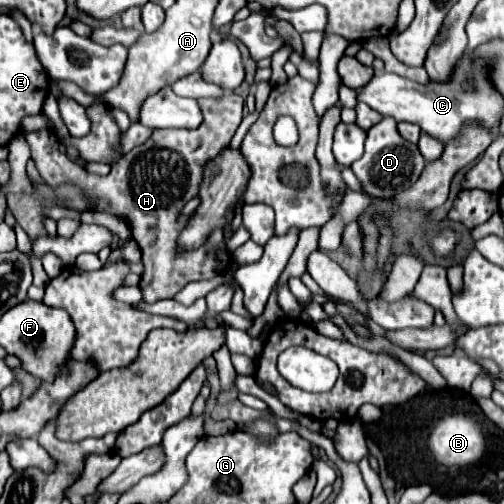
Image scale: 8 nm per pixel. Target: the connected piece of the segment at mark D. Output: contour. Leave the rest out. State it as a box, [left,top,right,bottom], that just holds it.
[352,117,426,197]

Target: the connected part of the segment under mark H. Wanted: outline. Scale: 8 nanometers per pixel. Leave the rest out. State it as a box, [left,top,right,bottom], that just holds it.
[26,91,244,303]

